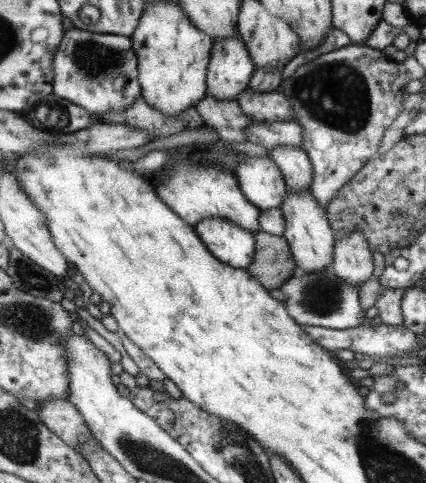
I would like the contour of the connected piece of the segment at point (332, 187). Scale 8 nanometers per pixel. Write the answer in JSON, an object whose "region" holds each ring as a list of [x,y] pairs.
{"region":[[[348,44],[307,62],[303,61],[295,74],[283,82],[279,91],[287,97],[296,113],[293,120],[303,126],[302,149],[310,157],[314,171],[310,192],[321,209],[326,211],[343,185],[377,155],[385,131],[391,127],[394,118],[404,111],[408,81],[409,72],[403,64],[402,56],[390,58],[381,50],[370,46]]]}

